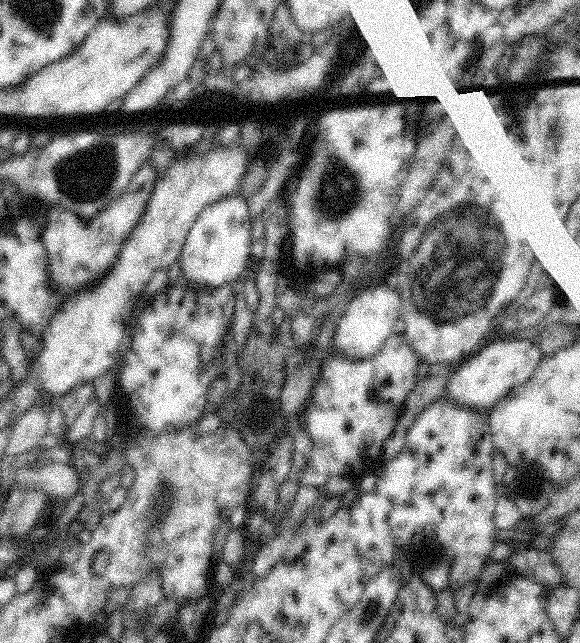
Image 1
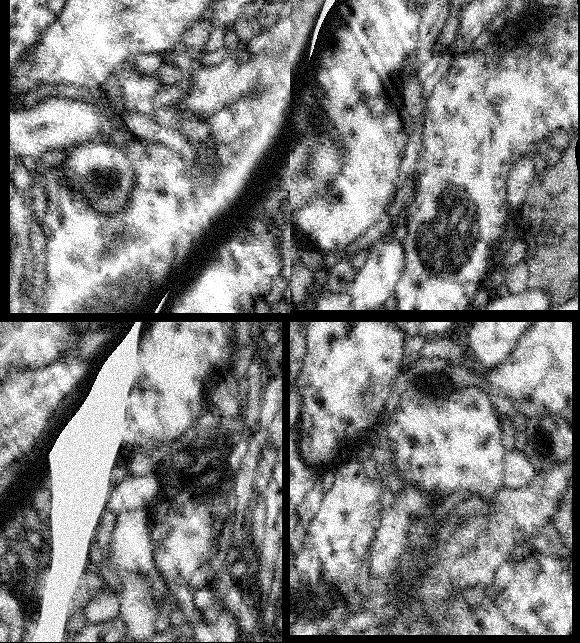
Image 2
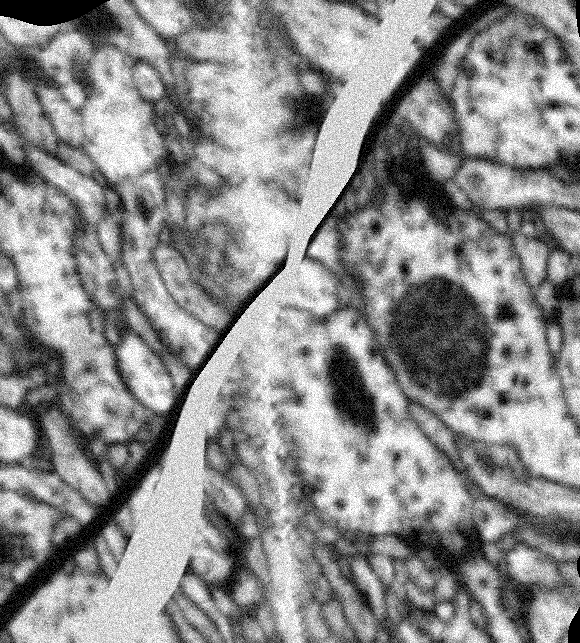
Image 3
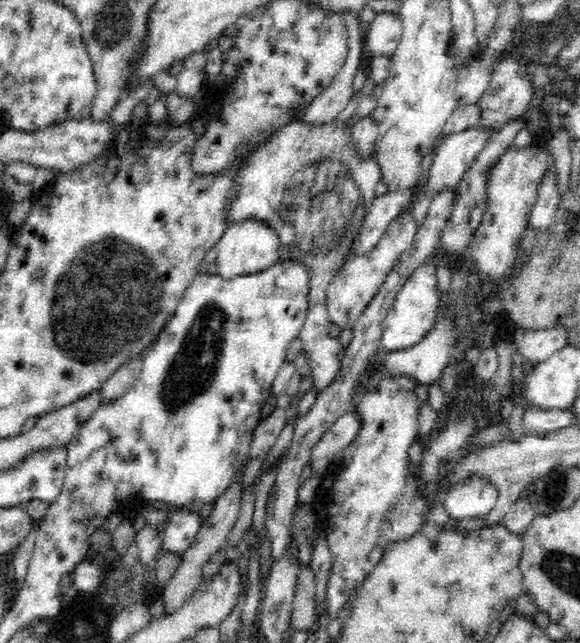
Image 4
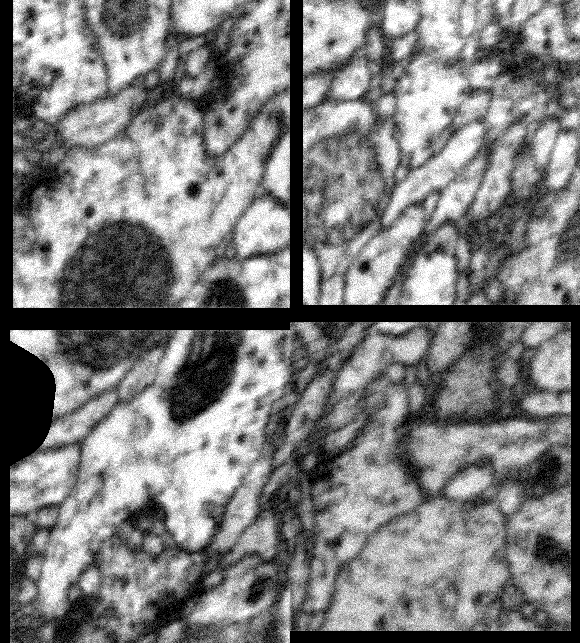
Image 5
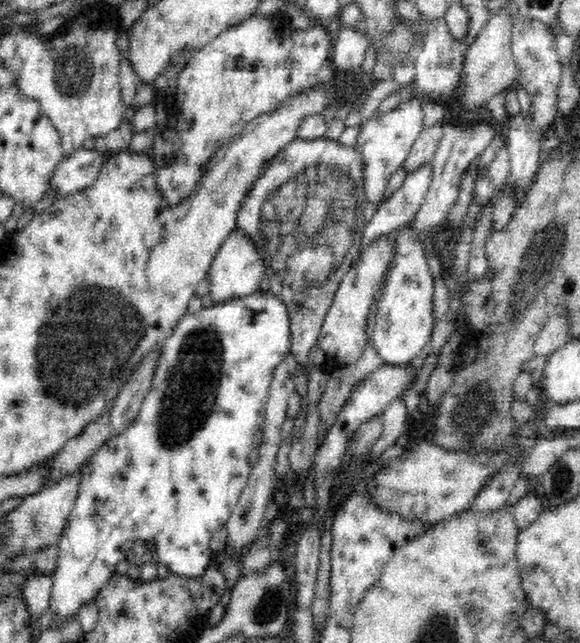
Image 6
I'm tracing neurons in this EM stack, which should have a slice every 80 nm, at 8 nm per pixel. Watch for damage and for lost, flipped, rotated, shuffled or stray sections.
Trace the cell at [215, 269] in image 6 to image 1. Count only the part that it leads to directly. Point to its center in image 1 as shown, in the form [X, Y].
[217, 247]

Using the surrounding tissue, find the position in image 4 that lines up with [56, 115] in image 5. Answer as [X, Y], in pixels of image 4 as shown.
[44, 129]

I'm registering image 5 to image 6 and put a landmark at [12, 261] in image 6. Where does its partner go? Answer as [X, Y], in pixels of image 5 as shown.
[47, 191]

